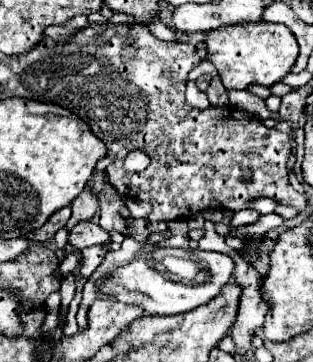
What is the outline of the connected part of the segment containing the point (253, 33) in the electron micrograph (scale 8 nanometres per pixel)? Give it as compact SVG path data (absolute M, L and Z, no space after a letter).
M265 20L251 24L231 24L227 28L215 28L205 34L209 60L219 70L225 88L245 90L249 84L271 86L279 82L297 60L297 44L293 32L283 24L271 24Z

